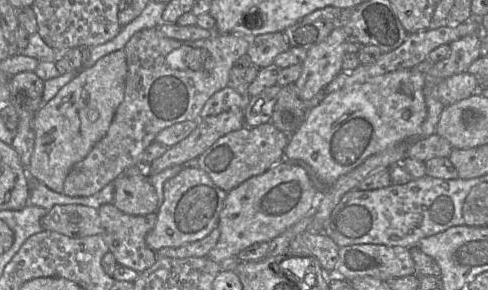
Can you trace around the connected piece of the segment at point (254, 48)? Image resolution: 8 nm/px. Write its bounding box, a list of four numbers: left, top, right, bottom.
[246,32,290,68]

